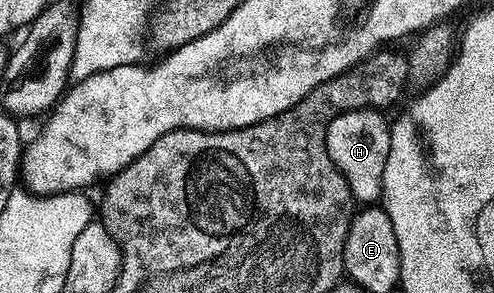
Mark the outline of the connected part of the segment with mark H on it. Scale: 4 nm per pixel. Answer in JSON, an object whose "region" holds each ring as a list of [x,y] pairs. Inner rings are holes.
{"region":[[[366,108],[348,110],[331,120],[327,128],[325,143],[327,152],[339,168],[339,172],[347,180],[353,193],[353,201],[357,204],[377,204],[381,202],[383,188],[383,168],[387,168],[387,152],[391,148],[389,135],[390,123],[380,109]]]}

